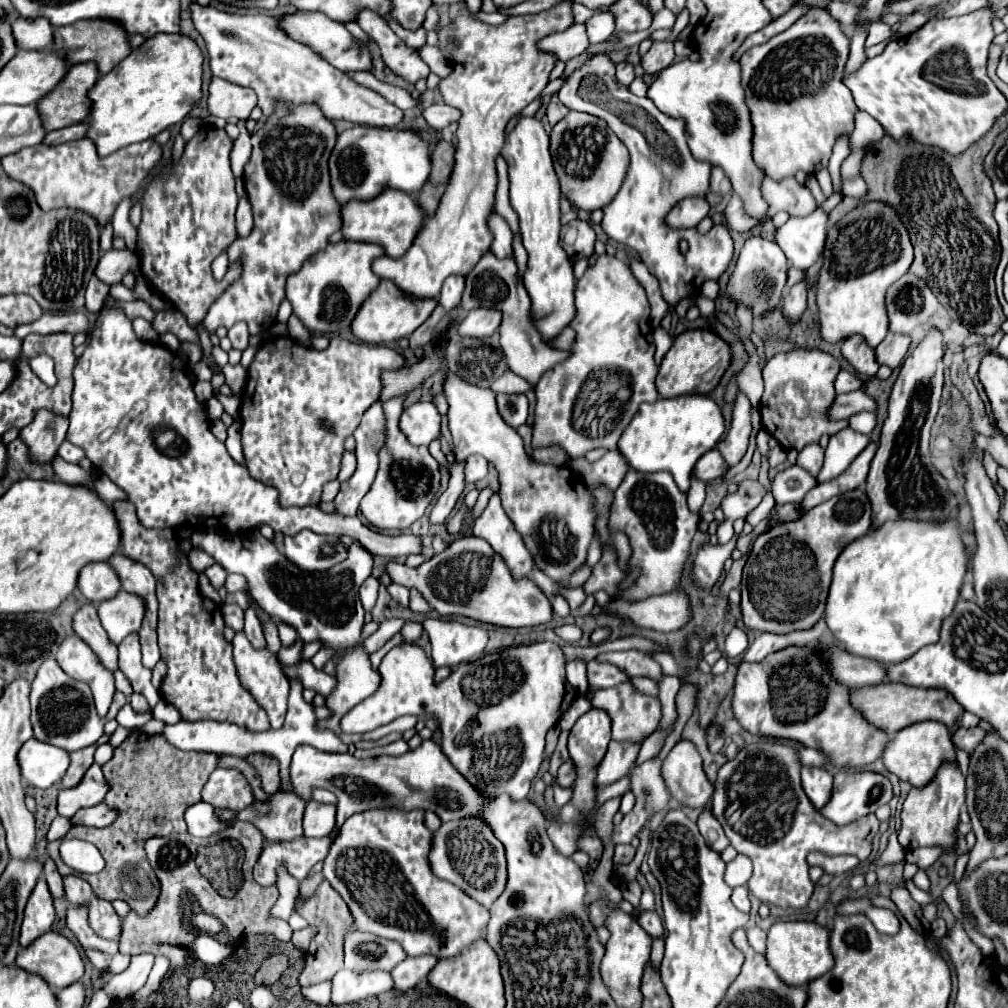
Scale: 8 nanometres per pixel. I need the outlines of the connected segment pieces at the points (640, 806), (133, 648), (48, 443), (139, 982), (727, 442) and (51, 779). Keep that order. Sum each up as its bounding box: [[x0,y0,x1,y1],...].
[[612,747,670,843],[118,633,160,707],[20,409,68,463],[104,953,154,1001],[718,393,750,469],[18,737,70,789]]

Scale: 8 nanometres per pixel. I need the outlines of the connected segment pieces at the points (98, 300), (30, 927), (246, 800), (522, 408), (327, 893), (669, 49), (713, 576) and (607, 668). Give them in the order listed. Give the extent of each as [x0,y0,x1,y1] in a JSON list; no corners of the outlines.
[[85,275,109,312],[20,879,56,947],[202,767,254,811],[496,393,528,429],[294,879,356,987],[642,41,674,73],[694,522,753,589],[588,659,628,683]]

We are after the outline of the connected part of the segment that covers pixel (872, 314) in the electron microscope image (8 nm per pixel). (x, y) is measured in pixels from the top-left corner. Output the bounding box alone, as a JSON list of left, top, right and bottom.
[818,199,914,345]

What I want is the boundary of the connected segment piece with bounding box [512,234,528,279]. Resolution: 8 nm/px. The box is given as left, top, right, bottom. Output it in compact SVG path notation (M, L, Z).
M513 234L512 246L516 262L518 263L518 276L520 279L522 279L524 271L526 269L528 254L522 244L522 240L519 235Z

